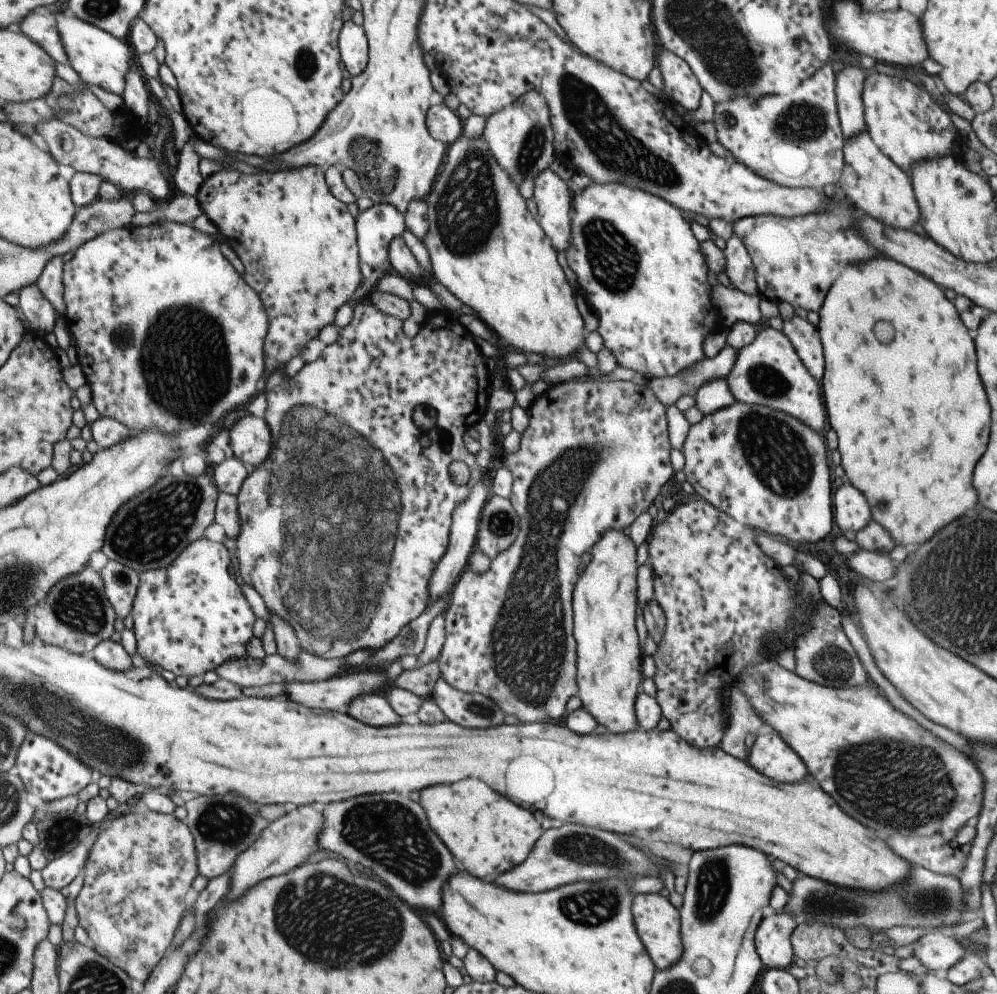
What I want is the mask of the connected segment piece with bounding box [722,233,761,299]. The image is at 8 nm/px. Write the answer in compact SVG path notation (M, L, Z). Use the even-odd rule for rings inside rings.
M733 233L725 243L725 249L722 251L725 258L725 266L723 266L723 275L727 286L740 290L743 294L760 298L759 290L754 278L754 268L743 246L739 242L739 238L735 238Z

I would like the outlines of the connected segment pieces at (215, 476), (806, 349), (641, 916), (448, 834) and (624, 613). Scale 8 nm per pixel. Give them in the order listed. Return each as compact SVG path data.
M229 457L214 465L210 479L219 493L237 496L247 475L244 464L235 457Z
M791 314L791 318L787 320L780 317L779 319L782 323L780 331L783 336L791 343L805 370L819 382L823 374L823 352L817 330L796 314Z
M659 893L634 895L631 900L631 916L633 916L633 926L635 926L637 936L657 971L667 969L673 962L679 961L681 952L683 952L683 946L679 940L679 913L669 903L667 897L663 897Z
M473 778L449 786L429 786L421 790L419 804L427 814L431 830L447 846L451 856L459 860L462 870L481 880L492 881L521 864L543 831L537 815L531 816L531 812L515 806Z
M605 530L599 538L597 546L591 548L591 560L585 566L583 574L579 576L573 588L573 636L575 636L575 654L577 654L577 668L575 682L577 682L577 698L581 700L581 707L585 708L597 724L605 726L613 734L633 732L637 726L634 712L634 700L640 691L643 676L639 674L639 642L635 634L635 558L636 548L627 538L628 530Z

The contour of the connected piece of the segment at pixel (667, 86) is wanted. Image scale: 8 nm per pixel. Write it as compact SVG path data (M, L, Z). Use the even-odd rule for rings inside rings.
M657 46L655 61L667 98L680 104L685 110L694 111L699 106L702 88L687 63L660 46Z

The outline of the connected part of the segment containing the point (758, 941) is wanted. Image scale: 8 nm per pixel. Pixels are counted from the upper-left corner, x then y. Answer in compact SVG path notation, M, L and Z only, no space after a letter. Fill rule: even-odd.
M777 912L776 915L762 918L754 932L754 946L765 968L788 969L793 965L790 948L790 934L796 927L793 914Z

